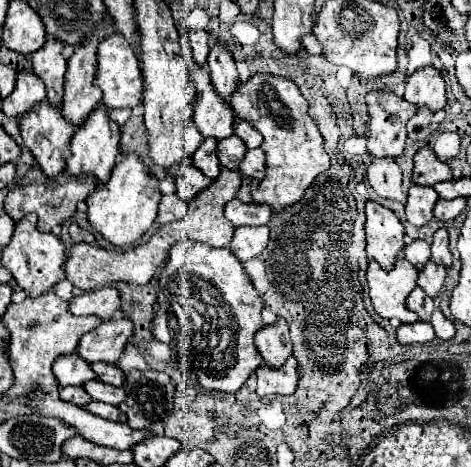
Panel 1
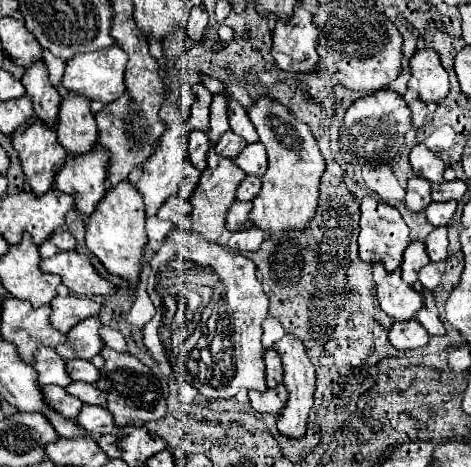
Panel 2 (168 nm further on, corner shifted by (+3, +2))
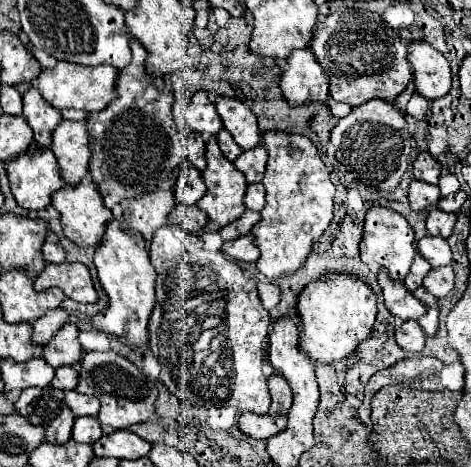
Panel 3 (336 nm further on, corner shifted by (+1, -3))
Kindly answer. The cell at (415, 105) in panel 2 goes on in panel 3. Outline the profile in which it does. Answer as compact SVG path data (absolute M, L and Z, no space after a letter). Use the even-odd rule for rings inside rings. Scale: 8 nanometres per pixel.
M417 93L411 97L411 101L409 101L409 105L407 105L407 115L411 115L413 119L423 119L425 115L427 115L427 111L429 111L429 107L427 107L427 99L425 97L419 97Z

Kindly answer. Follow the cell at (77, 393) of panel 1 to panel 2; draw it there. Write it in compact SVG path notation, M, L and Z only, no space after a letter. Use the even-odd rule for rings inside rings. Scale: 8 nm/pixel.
M41 386L41 392L43 392L43 398L49 404L49 408L59 412L67 420L75 420L77 418L77 412L81 410L83 402L77 400L75 396L67 394L65 388L61 388L61 386Z

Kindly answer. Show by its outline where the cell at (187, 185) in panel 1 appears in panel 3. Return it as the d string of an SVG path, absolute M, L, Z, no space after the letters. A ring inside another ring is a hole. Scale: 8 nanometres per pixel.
M185 163L175 182L175 200L177 203L195 205L203 195L205 183L201 179L201 173L191 163Z

